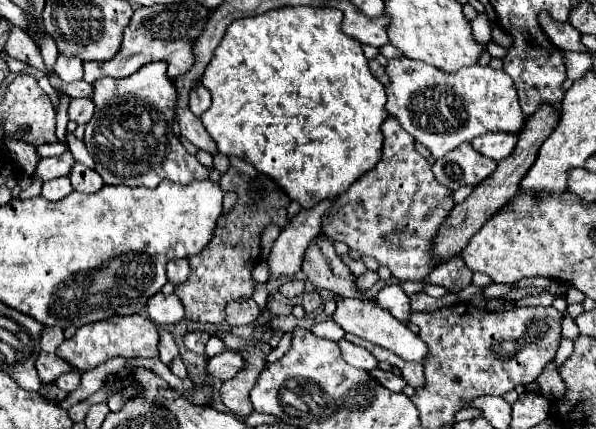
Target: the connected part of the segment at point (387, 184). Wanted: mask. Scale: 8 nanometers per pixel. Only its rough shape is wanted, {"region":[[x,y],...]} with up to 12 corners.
{"region":[[389,117],[379,165],[335,199],[321,233],[401,281],[435,267],[453,207]]}

